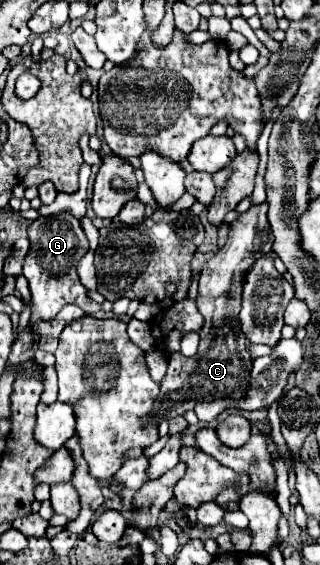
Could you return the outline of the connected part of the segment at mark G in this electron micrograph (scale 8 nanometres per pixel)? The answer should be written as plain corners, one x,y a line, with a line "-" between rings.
62,212
58,216
52,218
36,218
30,228
28,228
28,238
30,238
30,252
24,260
24,276
28,278
30,284
30,292
32,292
32,324
36,320
52,320
66,304
76,304
80,306
86,314
94,314
100,310
100,304
96,304
94,300
90,300
86,296
86,288
80,284
80,278
76,274
76,266
82,258
82,254
88,250
88,238
80,226
80,220
74,218
68,212

